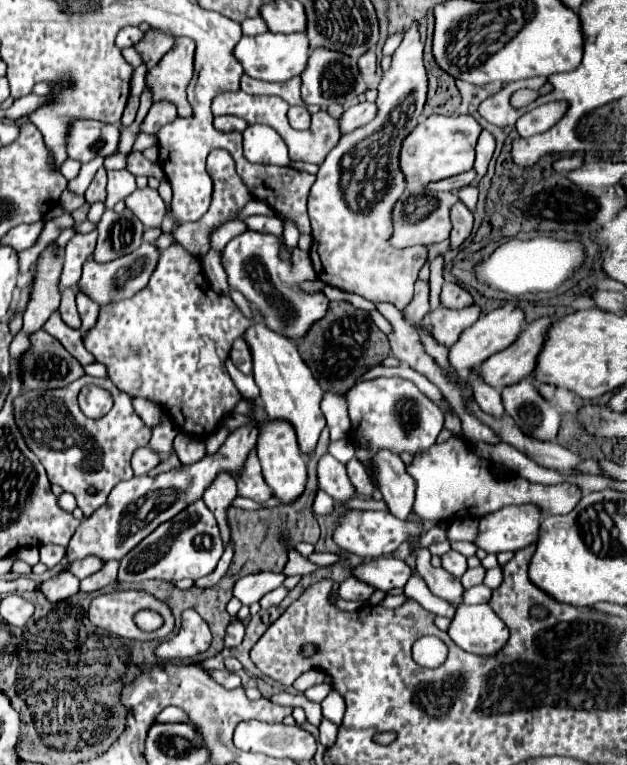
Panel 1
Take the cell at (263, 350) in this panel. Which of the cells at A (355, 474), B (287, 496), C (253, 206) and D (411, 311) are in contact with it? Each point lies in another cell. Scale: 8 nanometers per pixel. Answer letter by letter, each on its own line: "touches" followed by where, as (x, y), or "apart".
A: apart
B: touches (294, 431)
C: apart
D: apart

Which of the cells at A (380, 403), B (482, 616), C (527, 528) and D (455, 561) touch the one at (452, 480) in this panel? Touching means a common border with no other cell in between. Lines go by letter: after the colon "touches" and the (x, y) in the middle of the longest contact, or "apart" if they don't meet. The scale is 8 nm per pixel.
A: touches (425, 449)
B: apart
C: touches (516, 505)
D: apart

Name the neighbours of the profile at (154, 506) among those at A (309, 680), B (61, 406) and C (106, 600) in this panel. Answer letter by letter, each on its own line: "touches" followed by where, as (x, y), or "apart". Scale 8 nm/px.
A: apart
B: touches (107, 495)
C: apart

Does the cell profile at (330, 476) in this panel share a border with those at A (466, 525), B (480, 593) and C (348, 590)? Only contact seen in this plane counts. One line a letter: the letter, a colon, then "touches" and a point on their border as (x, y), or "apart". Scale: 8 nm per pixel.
A: apart
B: apart
C: apart

